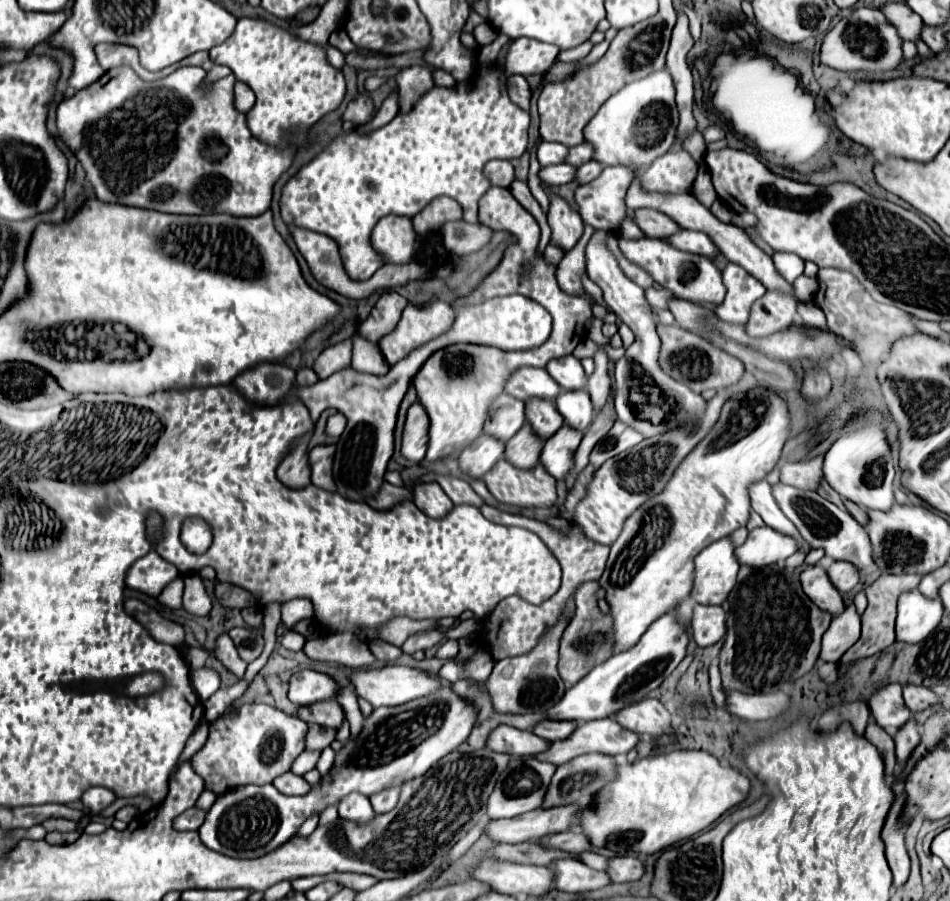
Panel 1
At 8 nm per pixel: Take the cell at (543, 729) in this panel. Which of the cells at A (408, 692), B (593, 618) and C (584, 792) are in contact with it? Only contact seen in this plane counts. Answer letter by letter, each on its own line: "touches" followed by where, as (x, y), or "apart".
A: apart
B: apart
C: apart

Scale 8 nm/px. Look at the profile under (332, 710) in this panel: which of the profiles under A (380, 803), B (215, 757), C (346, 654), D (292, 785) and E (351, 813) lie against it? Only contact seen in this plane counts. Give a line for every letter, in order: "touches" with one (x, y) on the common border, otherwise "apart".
A: apart
B: touches (302, 720)
C: apart
D: apart
E: apart

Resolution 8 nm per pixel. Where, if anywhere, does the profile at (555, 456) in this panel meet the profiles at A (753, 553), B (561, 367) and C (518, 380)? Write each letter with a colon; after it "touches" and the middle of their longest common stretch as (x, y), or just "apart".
A: apart
B: apart
C: apart

